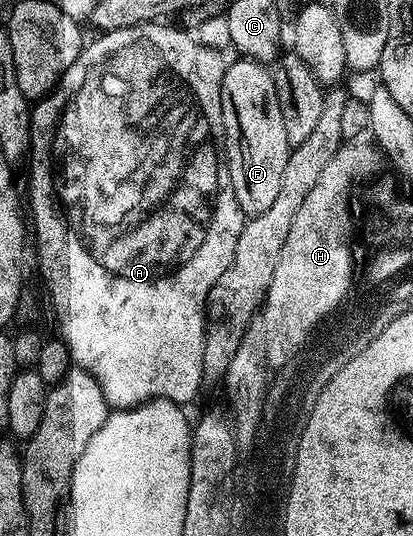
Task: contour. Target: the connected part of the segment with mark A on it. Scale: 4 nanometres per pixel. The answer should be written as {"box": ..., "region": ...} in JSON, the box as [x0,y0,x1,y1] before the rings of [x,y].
{"box":[29,23,245,410],"region":[[[148,23],[148,24],[145,24],[145,25],[138,25],[138,26],[137,26],[137,27],[121,27],[121,28],[120,28],[120,29],[118,29],[118,30],[117,30],[117,31],[109,31],[109,32],[108,32],[108,33],[99,33],[99,34],[98,34],[98,36],[96,36],[96,38],[97,38],[97,39],[96,39],[96,41],[91,41],[91,40],[88,40],[88,41],[87,41],[87,42],[86,42],[86,44],[84,44],[84,47],[83,47],[83,49],[82,49],[82,50],[81,50],[81,52],[79,52],[79,54],[78,54],[78,55],[77,55],[77,59],[76,59],[76,60],[75,60],[75,61],[74,61],[74,63],[73,63],[73,64],[72,64],[72,65],[70,65],[70,67],[69,67],[69,68],[67,68],[67,70],[66,70],[66,71],[64,71],[64,73],[63,73],[63,78],[61,78],[61,80],[60,80],[60,81],[58,81],[58,82],[57,82],[57,84],[55,84],[55,88],[54,88],[54,89],[52,89],[52,90],[51,90],[51,92],[50,92],[50,93],[48,93],[48,94],[47,94],[47,96],[45,96],[45,97],[41,97],[41,98],[38,98],[38,100],[36,100],[36,101],[35,101],[35,102],[34,102],[34,105],[33,105],[33,108],[32,108],[32,109],[31,109],[31,147],[30,147],[30,150],[29,150],[29,162],[30,162],[30,161],[31,161],[31,217],[30,217],[30,213],[29,213],[29,221],[30,221],[30,224],[31,224],[31,221],[32,221],[32,223],[33,223],[33,224],[35,224],[35,253],[36,253],[36,255],[37,255],[37,256],[39,256],[39,273],[40,273],[40,275],[41,275],[41,276],[43,276],[43,277],[44,277],[44,279],[45,279],[45,280],[47,280],[47,289],[48,289],[48,291],[49,291],[49,292],[51,292],[51,305],[52,305],[52,307],[53,307],[53,308],[55,308],[55,317],[56,317],[56,319],[57,319],[57,320],[59,320],[59,333],[58,333],[58,336],[59,336],[59,337],[60,337],[60,338],[61,338],[61,339],[62,339],[62,340],[63,340],[63,341],[64,341],[64,342],[65,342],[65,344],[66,344],[66,345],[67,345],[67,346],[68,346],[68,347],[69,347],[69,351],[70,351],[70,352],[71,352],[71,359],[72,359],[72,362],[74,362],[74,364],[75,364],[75,365],[76,365],[76,366],[78,366],[78,368],[80,368],[80,369],[84,369],[84,370],[85,370],[85,372],[86,372],[86,373],[89,373],[89,374],[91,374],[91,375],[93,375],[93,377],[94,377],[94,378],[95,378],[95,379],[97,379],[97,383],[98,383],[98,384],[99,384],[99,386],[100,386],[100,387],[101,387],[101,391],[102,391],[102,392],[103,392],[103,394],[104,394],[104,395],[105,395],[105,399],[106,399],[106,400],[107,400],[107,404],[108,404],[108,406],[110,406],[110,408],[111,408],[111,409],[112,409],[112,410],[117,410],[117,409],[131,409],[131,408],[132,408],[132,407],[133,407],[133,406],[135,406],[135,405],[143,405],[143,404],[145,404],[145,403],[146,403],[146,402],[147,402],[147,401],[154,401],[154,400],[155,400],[155,398],[156,398],[156,397],[160,397],[160,398],[161,398],[161,399],[169,399],[169,400],[170,400],[170,401],[173,401],[173,402],[175,402],[175,404],[176,404],[176,405],[178,405],[178,406],[180,406],[180,407],[183,407],[183,406],[186,406],[186,404],[185,404],[185,403],[186,403],[186,401],[191,401],[191,400],[193,400],[193,399],[194,399],[194,397],[195,397],[195,396],[197,396],[197,395],[198,395],[198,393],[199,393],[199,384],[201,384],[201,383],[203,383],[203,384],[204,384],[204,381],[205,381],[205,378],[204,378],[204,375],[203,375],[203,356],[204,356],[204,355],[205,355],[205,331],[206,331],[206,330],[207,330],[207,323],[206,323],[206,320],[205,320],[205,314],[206,314],[206,311],[207,311],[207,296],[208,296],[208,295],[209,295],[209,291],[213,291],[213,283],[217,283],[217,279],[221,279],[221,275],[225,275],[225,267],[229,267],[229,263],[233,263],[233,251],[237,251],[237,239],[238,239],[238,238],[239,238],[239,236],[240,236],[240,235],[241,235],[241,231],[242,231],[242,230],[243,230],[243,223],[244,223],[244,220],[245,220],[245,215],[244,215],[244,214],[243,214],[243,212],[242,212],[242,211],[241,211],[241,207],[240,207],[240,206],[239,206],[239,204],[238,204],[238,203],[237,203],[237,195],[236,195],[236,194],[235,194],[235,192],[234,192],[234,191],[233,191],[233,179],[232,179],[232,178],[231,178],[231,176],[230,176],[230,175],[229,175],[229,167],[228,167],[228,166],[227,166],[227,159],[226,159],[226,156],[225,156],[225,142],[224,142],[224,139],[223,139],[223,112],[222,112],[222,111],[221,111],[221,83],[222,83],[222,82],[223,82],[223,70],[224,70],[224,68],[225,68],[225,60],[224,60],[224,61],[223,61],[223,57],[222,57],[222,55],[221,55],[221,54],[219,54],[219,53],[218,53],[218,51],[217,51],[217,50],[215,50],[215,49],[210,49],[210,47],[209,47],[209,46],[207,46],[207,45],[198,45],[198,43],[197,43],[197,42],[195,42],[195,41],[194,41],[194,39],[193,39],[193,38],[191,38],[191,37],[194,37],[194,36],[192,36],[192,34],[191,34],[191,33],[190,33],[190,32],[187,32],[187,31],[184,31],[184,30],[183,30],[183,29],[182,29],[182,28],[179,28],[179,27],[176,27],[176,29],[174,29],[174,27],[173,27],[173,26],[171,26],[171,23]]]}

